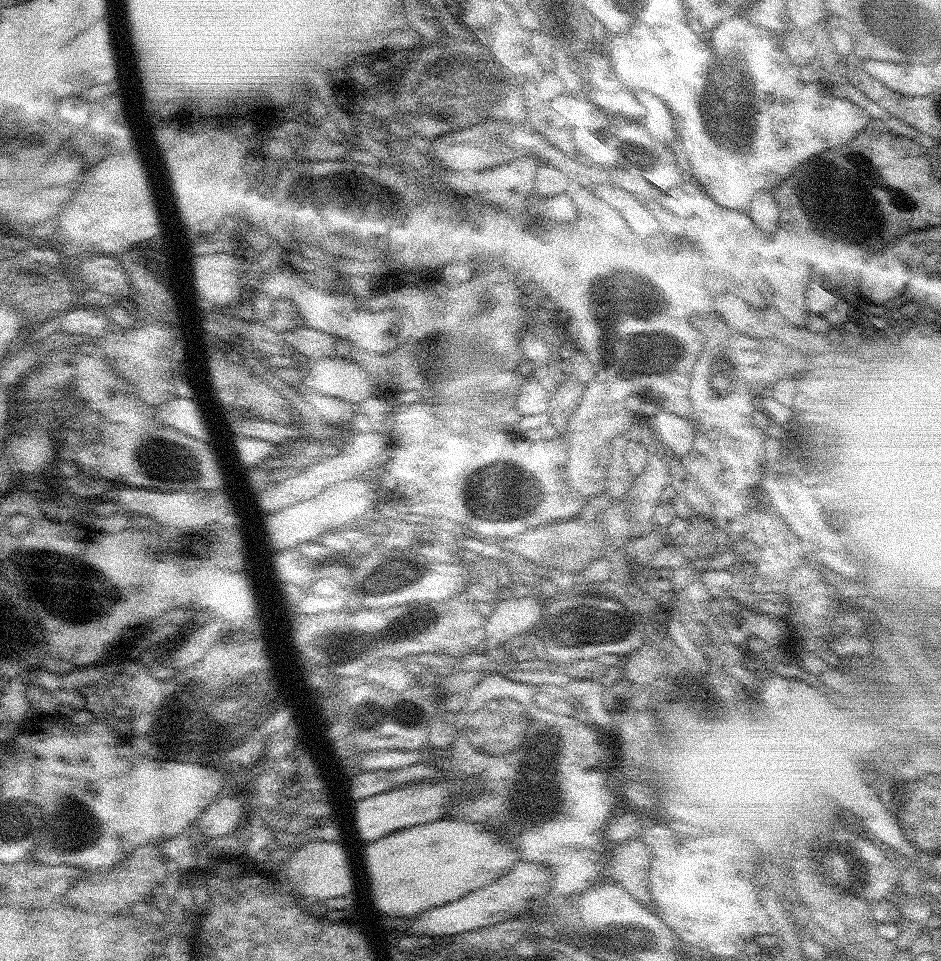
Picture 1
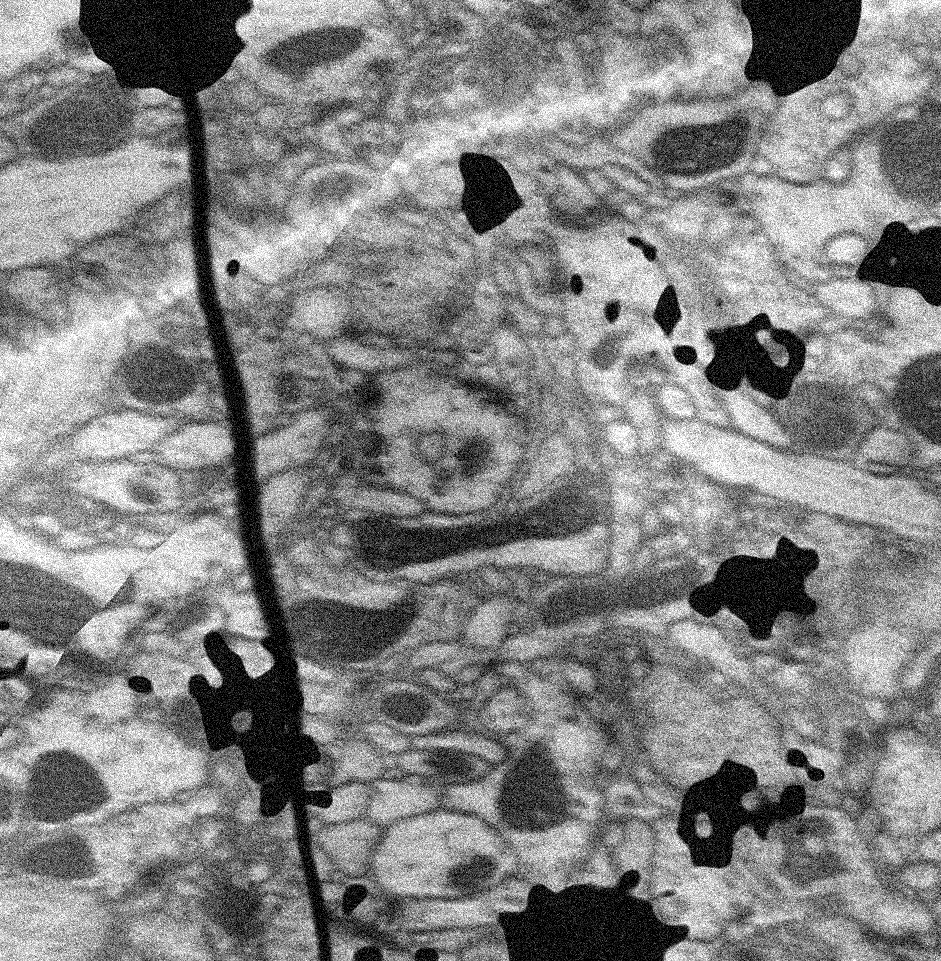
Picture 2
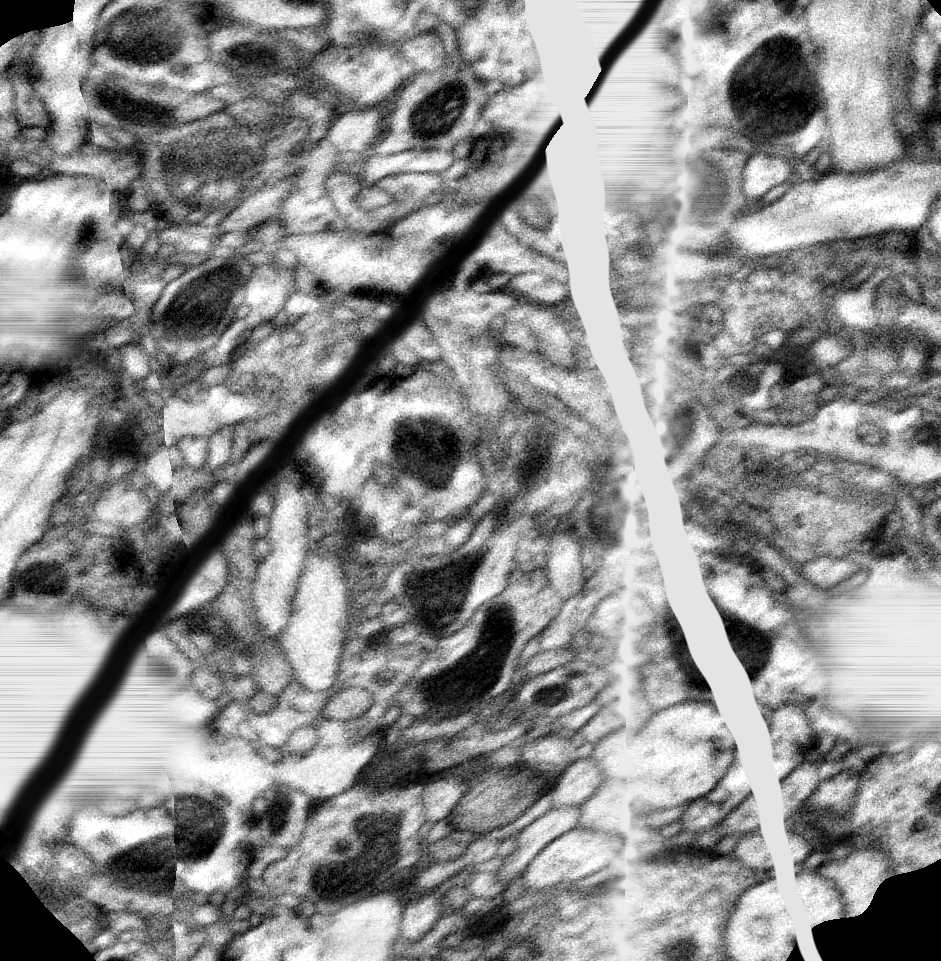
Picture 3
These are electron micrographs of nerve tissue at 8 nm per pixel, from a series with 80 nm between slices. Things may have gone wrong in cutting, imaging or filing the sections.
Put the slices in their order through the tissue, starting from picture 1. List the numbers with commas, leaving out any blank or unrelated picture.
1, 3, 2

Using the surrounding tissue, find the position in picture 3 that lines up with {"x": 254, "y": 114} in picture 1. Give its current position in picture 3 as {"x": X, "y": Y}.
{"x": 87, "y": 336}

